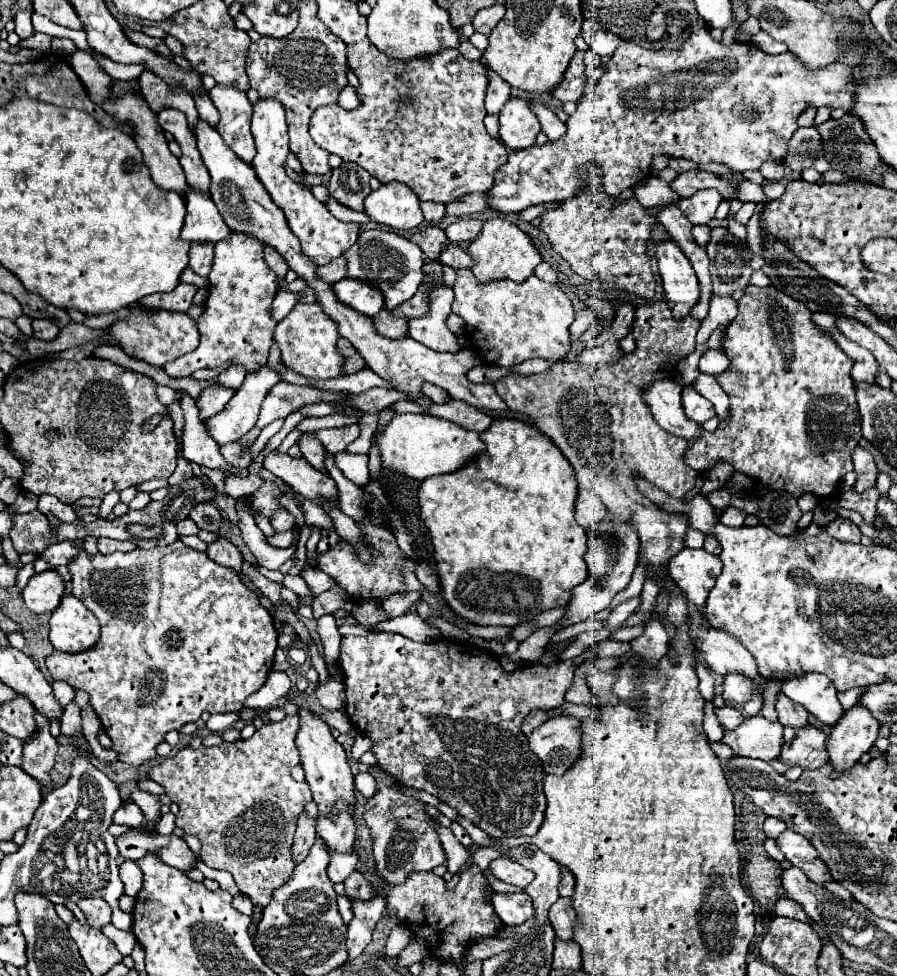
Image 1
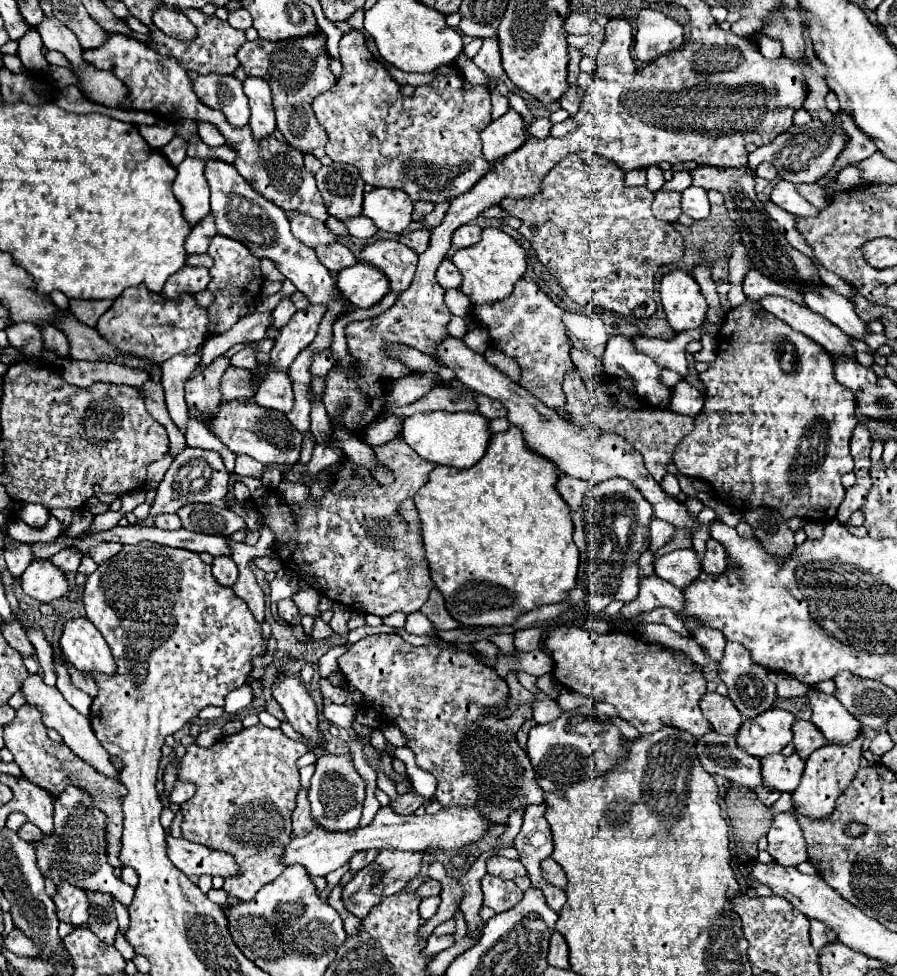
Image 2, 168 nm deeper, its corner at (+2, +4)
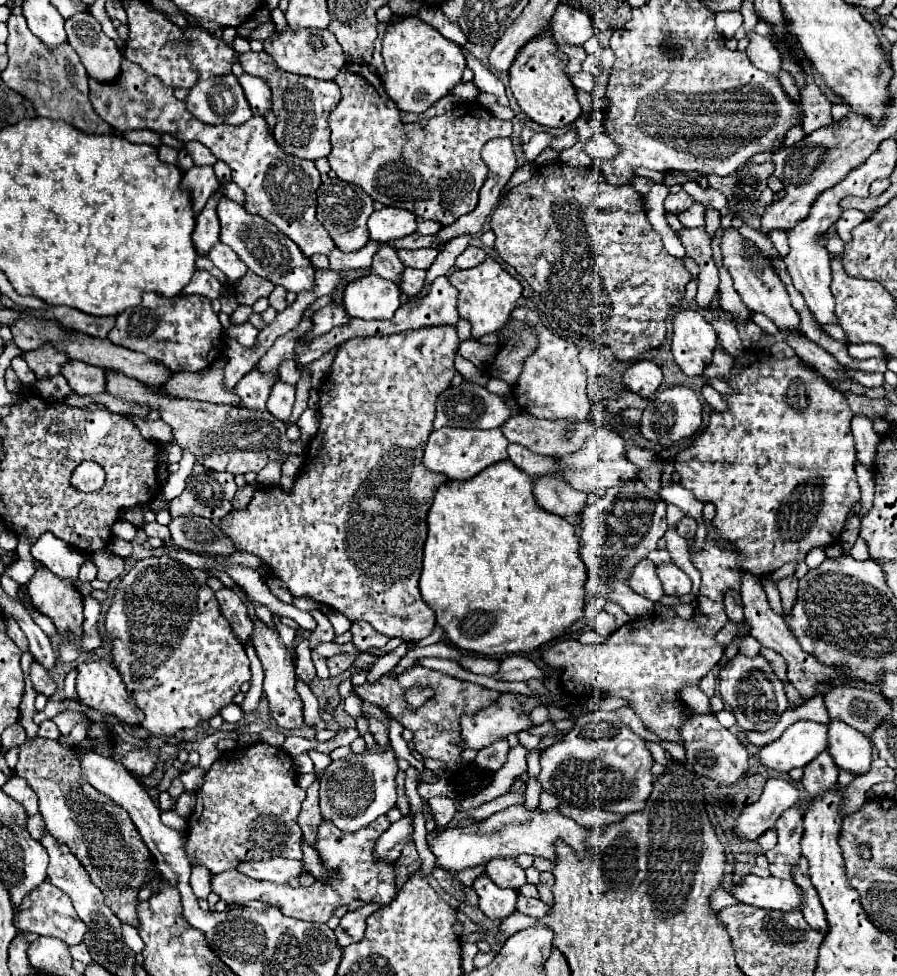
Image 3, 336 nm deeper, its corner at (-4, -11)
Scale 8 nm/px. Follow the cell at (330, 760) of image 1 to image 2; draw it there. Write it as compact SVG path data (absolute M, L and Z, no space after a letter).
M278 673L272 683L272 697L278 701L290 725L298 733L322 745L318 733L318 711L302 681L292 677L290 673Z

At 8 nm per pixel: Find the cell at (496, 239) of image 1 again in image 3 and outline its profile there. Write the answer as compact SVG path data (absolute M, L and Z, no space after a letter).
M486 256L486 260L480 266L468 270L456 270L450 276L450 282L460 292L458 312L472 324L474 338L498 332L508 322L512 310L516 308L518 298L522 296L522 284L514 276L510 276L492 256Z

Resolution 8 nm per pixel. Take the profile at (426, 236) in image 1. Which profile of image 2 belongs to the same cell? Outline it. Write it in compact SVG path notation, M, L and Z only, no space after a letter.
M418 229L418 231L410 231L410 233L402 233L398 237L400 243L404 243L406 247L414 249L416 253L424 253L424 249L428 247L428 231L426 229Z

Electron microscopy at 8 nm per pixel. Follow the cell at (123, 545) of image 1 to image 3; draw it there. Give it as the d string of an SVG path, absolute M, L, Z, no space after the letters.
M102 550L102 552L94 552L94 554L90 554L88 556L94 564L96 564L96 568L98 568L98 580L104 580L104 582L110 582L110 580L114 580L116 576L122 576L124 574L124 560L120 558L120 556L116 556L116 554L110 554L110 552L106 552L106 550Z

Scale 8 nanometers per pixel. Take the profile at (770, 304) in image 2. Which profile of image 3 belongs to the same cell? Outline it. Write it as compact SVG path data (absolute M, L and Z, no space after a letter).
M734 228L726 230L720 248L722 248L722 256L724 256L724 266L730 270L730 276L734 280L734 288L740 294L742 302L750 310L766 314L776 324L776 328L800 332L800 316L792 308L790 296L788 296L782 280L776 276L776 272L772 270L772 266L758 252L754 252L754 254L748 256L748 252L744 250L744 238L738 234L738 230L734 230Z

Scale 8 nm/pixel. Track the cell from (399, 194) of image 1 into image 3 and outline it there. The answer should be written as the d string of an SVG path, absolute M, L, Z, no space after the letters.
M386 206L370 214L368 230L370 240L374 242L390 242L396 238L404 238L410 236L410 232L416 232L416 216L408 210Z

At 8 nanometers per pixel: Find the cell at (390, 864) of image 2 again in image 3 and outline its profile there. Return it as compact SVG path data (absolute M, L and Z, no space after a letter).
M364 904L358 910L346 912L340 918L338 928L334 930L336 932L336 938L338 938L338 944L344 948L348 944L360 942L364 938L364 932L366 932L366 918L370 914L374 914L378 908L380 908L380 904Z

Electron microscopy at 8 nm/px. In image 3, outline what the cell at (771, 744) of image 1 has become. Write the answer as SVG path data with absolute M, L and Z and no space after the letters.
M798 720L788 726L782 736L760 748L760 762L778 772L804 768L828 746L826 724Z

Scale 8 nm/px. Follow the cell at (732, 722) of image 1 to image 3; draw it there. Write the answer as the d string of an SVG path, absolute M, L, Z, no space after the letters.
M684 686L680 692L682 692L682 698L688 704L692 714L704 714L704 716L712 716L714 714L714 710L710 708L708 696L698 686L688 686L688 688Z

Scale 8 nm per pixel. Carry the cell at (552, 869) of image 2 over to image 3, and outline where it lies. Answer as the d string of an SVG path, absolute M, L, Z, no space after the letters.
M542 872L542 874L540 874L540 882L538 882L538 892L540 892L540 900L544 900L546 904L550 904L550 902L554 900L552 886L554 886L554 876L552 876L552 872Z

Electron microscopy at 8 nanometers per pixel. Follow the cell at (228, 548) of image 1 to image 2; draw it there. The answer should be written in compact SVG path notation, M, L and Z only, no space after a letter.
M220 557L220 559L214 559L212 563L212 573L214 573L214 579L224 585L224 587L232 587L238 579L238 567L232 559L228 557Z

